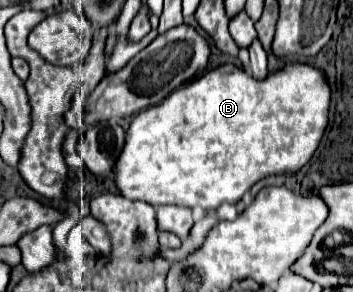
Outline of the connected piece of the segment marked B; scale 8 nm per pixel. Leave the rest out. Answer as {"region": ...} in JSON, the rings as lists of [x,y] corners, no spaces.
{"region":[[[287,60],[265,80],[255,80],[249,72],[223,64],[133,118],[125,148],[115,164],[115,184],[125,198],[143,200],[151,206],[175,204],[217,210],[225,202],[237,204],[255,182],[275,174],[295,176],[313,158],[329,124],[329,108],[331,86],[325,72],[315,66]]]}

